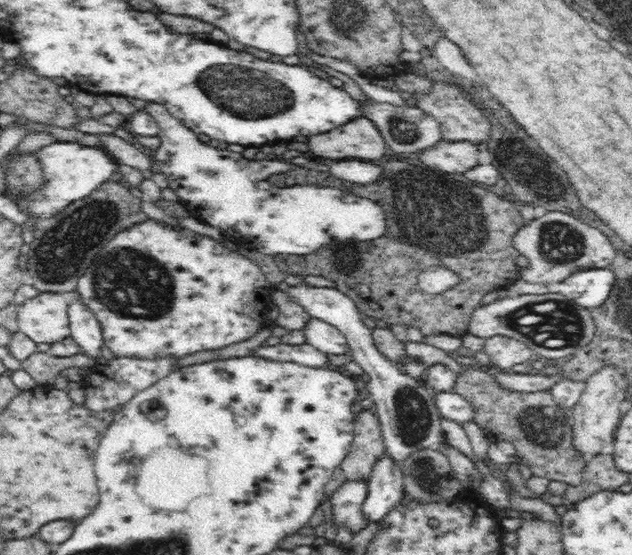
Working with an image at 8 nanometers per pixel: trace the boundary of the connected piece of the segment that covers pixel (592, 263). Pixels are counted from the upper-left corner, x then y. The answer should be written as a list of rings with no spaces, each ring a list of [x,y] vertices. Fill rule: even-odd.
[[[550,210],[546,216],[534,218],[524,224],[518,234],[514,234],[514,248],[518,248],[518,252],[528,258],[528,266],[522,268],[520,278],[538,286],[548,286],[554,282],[560,284],[562,280],[582,270],[606,268],[608,264],[612,264],[616,254],[612,244],[600,230],[586,226],[578,218],[558,210]]]

